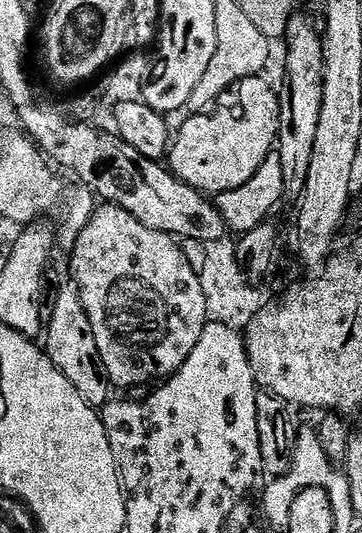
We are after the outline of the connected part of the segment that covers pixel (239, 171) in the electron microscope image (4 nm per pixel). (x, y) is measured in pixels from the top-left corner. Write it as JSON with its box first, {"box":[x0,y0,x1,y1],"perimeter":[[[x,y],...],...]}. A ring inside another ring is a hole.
{"box":[167,76,281,194],"perimeter":[[[263,76],[243,78],[232,96],[233,104],[222,103],[204,114],[190,115],[178,132],[176,129],[167,153],[169,171],[187,182],[187,186],[206,194],[220,194],[243,186],[278,143],[281,97]]]}

